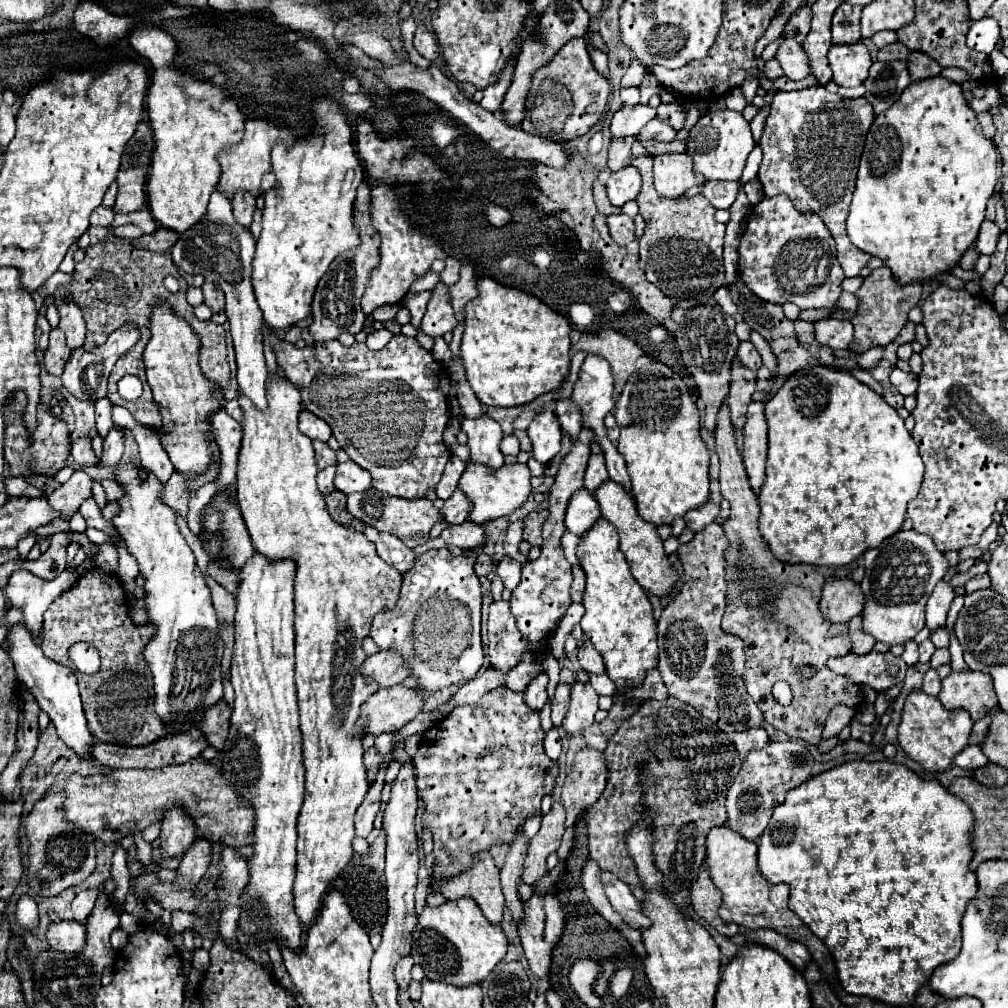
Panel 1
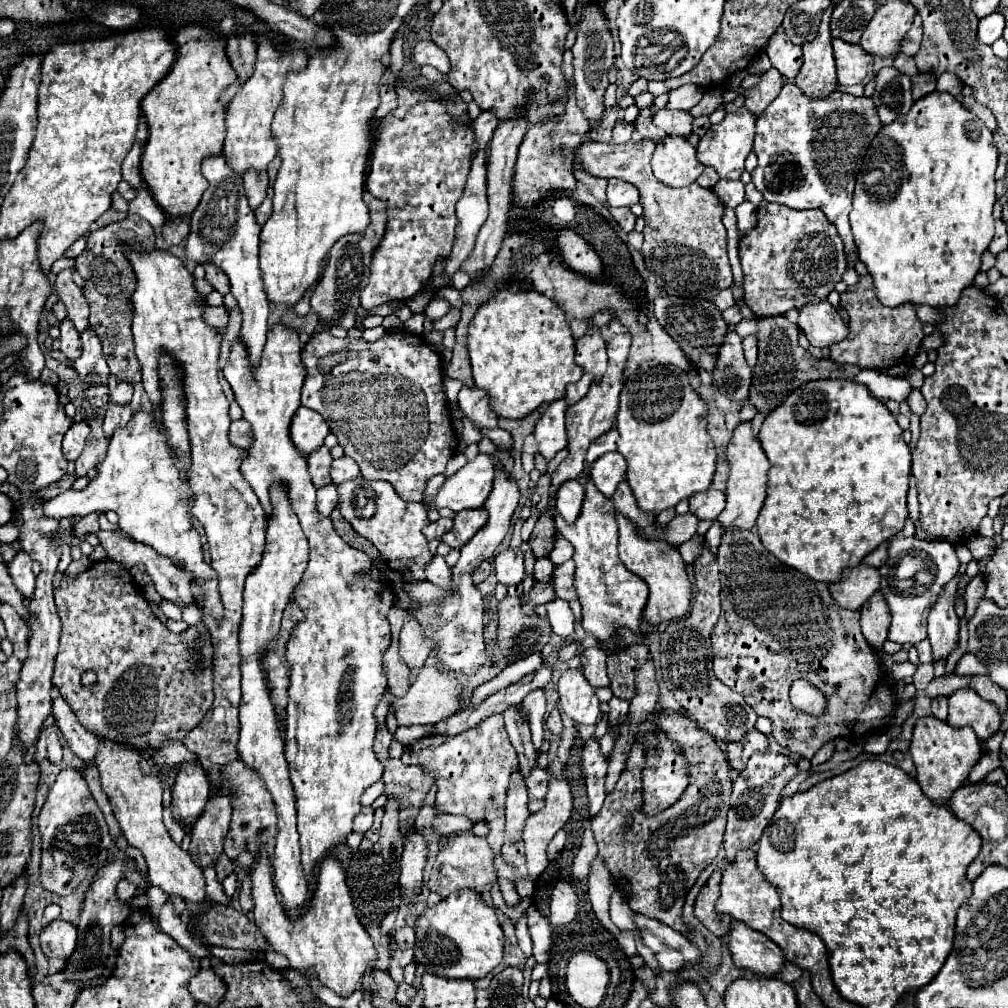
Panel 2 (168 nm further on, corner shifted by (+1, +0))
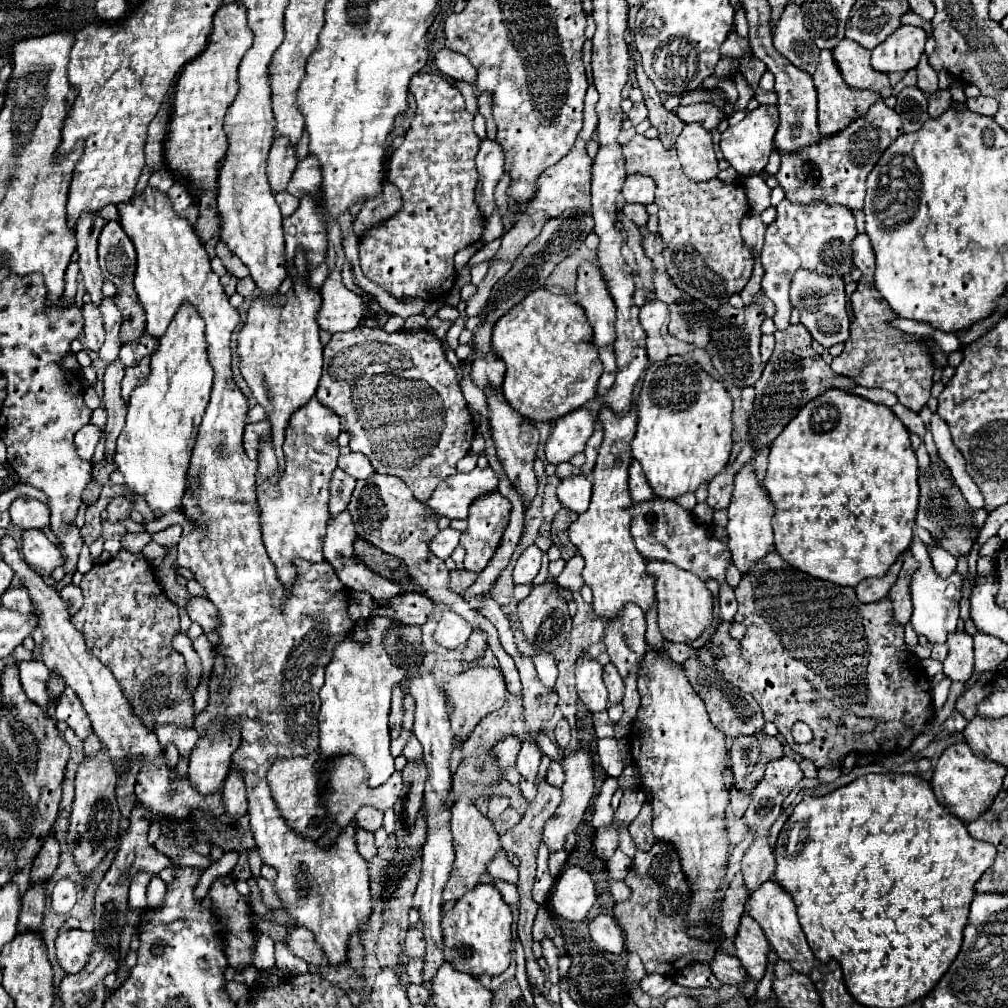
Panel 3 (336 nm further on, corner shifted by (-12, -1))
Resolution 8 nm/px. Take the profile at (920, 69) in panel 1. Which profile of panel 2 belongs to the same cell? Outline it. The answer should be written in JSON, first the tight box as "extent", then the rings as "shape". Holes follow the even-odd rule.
{"extent":[911,72,935,100],"shape":[[[929,72],[929,74],[917,74],[911,78],[913,82],[913,100],[921,100],[925,94],[931,94],[935,92],[935,76]]]}

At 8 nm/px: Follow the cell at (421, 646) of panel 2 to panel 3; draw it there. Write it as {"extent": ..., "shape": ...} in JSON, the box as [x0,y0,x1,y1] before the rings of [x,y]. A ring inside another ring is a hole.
{"extent":[434,611,472,649],"shape":[[[444,611],[434,631],[434,641],[444,649],[456,649],[458,645],[468,641],[470,633],[472,633],[472,627],[466,619],[462,619],[454,611]]]}

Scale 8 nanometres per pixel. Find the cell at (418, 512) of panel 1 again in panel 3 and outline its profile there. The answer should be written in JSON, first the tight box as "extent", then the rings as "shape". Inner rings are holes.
{"extent":[348,473,480,627],"shape":[[[372,473],[368,479],[356,481],[356,489],[348,503],[348,511],[352,513],[356,533],[362,539],[366,539],[368,543],[380,547],[382,551],[386,551],[394,557],[400,557],[406,563],[410,583],[414,583],[436,603],[442,603],[446,609],[450,607],[452,611],[456,611],[458,615],[462,615],[476,627],[476,621],[480,615],[474,613],[460,595],[456,595],[454,591],[448,589],[450,571],[446,569],[444,561],[434,557],[434,553],[428,547],[428,543],[438,533],[438,517],[434,515],[434,511],[430,507],[422,505],[412,495],[410,487],[402,479]]]}

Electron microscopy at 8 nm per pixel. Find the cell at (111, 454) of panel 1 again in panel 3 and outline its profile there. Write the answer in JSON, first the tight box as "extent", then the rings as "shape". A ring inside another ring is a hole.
{"extent":[122,363,150,401],"shape":[[[138,363],[138,367],[126,369],[126,375],[122,379],[122,399],[124,401],[128,401],[130,393],[136,389],[136,385],[148,377],[148,371],[150,371],[150,365],[146,365],[146,363]]]}

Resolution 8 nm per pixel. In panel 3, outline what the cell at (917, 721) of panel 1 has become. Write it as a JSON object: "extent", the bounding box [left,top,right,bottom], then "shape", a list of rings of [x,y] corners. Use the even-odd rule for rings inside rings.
{"extent":[930,741,1006,823],"shape":[[[962,741],[962,743],[954,743],[944,749],[944,753],[940,755],[940,759],[934,767],[934,775],[932,775],[930,783],[932,783],[938,803],[942,803],[942,807],[946,807],[958,819],[968,823],[970,819],[976,819],[978,815],[982,815],[982,811],[986,811],[986,807],[990,807],[994,795],[1002,787],[1004,775],[1006,775],[1004,765],[984,759],[982,755],[976,755]]]}

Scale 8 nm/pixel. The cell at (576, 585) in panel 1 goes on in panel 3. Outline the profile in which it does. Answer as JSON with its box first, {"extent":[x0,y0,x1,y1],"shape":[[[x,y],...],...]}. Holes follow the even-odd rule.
{"extent":[556,555,584,593],"shape":[[[580,555],[568,559],[564,571],[556,577],[556,583],[564,589],[568,589],[570,593],[578,593],[582,587],[584,587],[584,581],[582,581],[582,569],[584,569],[584,559]]]}

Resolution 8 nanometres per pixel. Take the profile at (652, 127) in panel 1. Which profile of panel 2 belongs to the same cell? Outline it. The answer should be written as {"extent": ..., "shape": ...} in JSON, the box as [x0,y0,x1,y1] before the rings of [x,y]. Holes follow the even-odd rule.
{"extent":[653,108,693,136],"shape":[[[663,108],[663,110],[653,114],[653,124],[663,128],[667,134],[689,136],[693,132],[693,116],[685,110]]]}

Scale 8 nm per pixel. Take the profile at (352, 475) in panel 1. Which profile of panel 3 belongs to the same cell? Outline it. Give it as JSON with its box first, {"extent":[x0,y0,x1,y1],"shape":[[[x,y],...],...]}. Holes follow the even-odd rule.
{"extent":[338,453,374,479],"shape":[[[348,453],[348,455],[340,455],[338,457],[338,467],[344,469],[348,475],[352,475],[354,479],[368,479],[374,469],[368,461],[366,455],[362,453]]]}

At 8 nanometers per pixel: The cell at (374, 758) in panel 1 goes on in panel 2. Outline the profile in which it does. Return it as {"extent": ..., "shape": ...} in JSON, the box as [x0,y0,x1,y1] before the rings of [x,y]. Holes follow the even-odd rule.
{"extent":[375,724,393,764],"shape":[[[379,724],[377,726],[377,736],[375,736],[375,754],[377,754],[377,758],[379,758],[381,764],[385,764],[387,758],[389,758],[387,756],[387,748],[389,748],[391,740],[393,740],[393,736],[389,734],[387,726],[385,724]]]}

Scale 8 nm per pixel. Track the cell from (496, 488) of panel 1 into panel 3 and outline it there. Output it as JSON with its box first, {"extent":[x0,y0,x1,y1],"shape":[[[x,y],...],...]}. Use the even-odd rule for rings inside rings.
{"extent":[426,467,498,519],"shape":[[[492,467],[472,469],[470,473],[456,473],[446,483],[434,489],[434,495],[426,503],[436,515],[448,519],[466,519],[474,499],[498,489],[498,475]]]}

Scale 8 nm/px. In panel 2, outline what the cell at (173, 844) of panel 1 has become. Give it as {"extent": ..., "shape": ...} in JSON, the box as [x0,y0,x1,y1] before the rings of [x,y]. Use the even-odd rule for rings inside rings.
{"extent":[173,760,211,824],"shape":[[[199,760],[179,764],[173,782],[173,804],[185,824],[193,824],[211,796],[211,780]]]}

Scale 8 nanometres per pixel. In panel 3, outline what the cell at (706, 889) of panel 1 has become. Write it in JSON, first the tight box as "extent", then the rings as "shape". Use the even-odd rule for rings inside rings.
{"extent":[720,873,748,941],"shape":[[[736,873],[732,883],[728,885],[726,889],[726,895],[722,899],[722,907],[720,907],[720,927],[724,931],[724,937],[728,941],[734,939],[736,931],[738,931],[738,925],[740,925],[740,919],[744,915],[744,903],[746,903],[746,897],[748,897],[748,887],[744,885],[744,879],[742,879],[742,873]]]}

